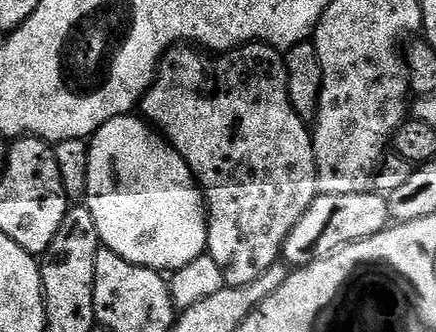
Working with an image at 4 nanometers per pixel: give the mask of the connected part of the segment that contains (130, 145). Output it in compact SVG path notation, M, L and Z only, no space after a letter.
M141 115L117 116L88 141L88 186L84 207L96 221L99 241L130 264L173 274L206 252L206 198L192 170L180 158L165 136L159 134Z

